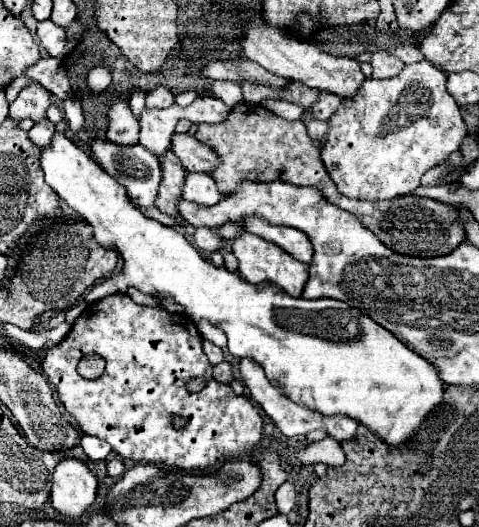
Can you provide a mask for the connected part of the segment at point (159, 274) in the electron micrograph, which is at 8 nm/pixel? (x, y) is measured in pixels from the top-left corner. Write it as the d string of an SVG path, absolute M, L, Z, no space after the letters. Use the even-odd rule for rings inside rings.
M54 133L50 147L42 149L40 163L42 171L46 173L46 183L58 193L60 199L68 203L68 207L72 207L88 225L92 225L94 239L102 247L116 249L122 255L124 265L120 275L114 275L106 279L106 283L96 285L86 295L88 305L116 293L126 293L128 287L136 287L138 291L152 297L172 297L178 305L184 307L186 315L194 323L206 319L214 327L222 329L228 337L228 351L234 357L248 357L260 363L270 383L282 389L294 403L322 415L346 415L366 425L380 441L392 447L404 445L414 435L418 435L430 413L442 405L446 389L436 365L408 349L398 337L380 327L362 311L334 299L294 299L274 283L252 285L238 273L230 273L224 267L212 265L200 255L196 247L188 243L180 231L162 225L156 219L148 219L128 197L126 189L112 175L106 175L106 171L66 135Z

